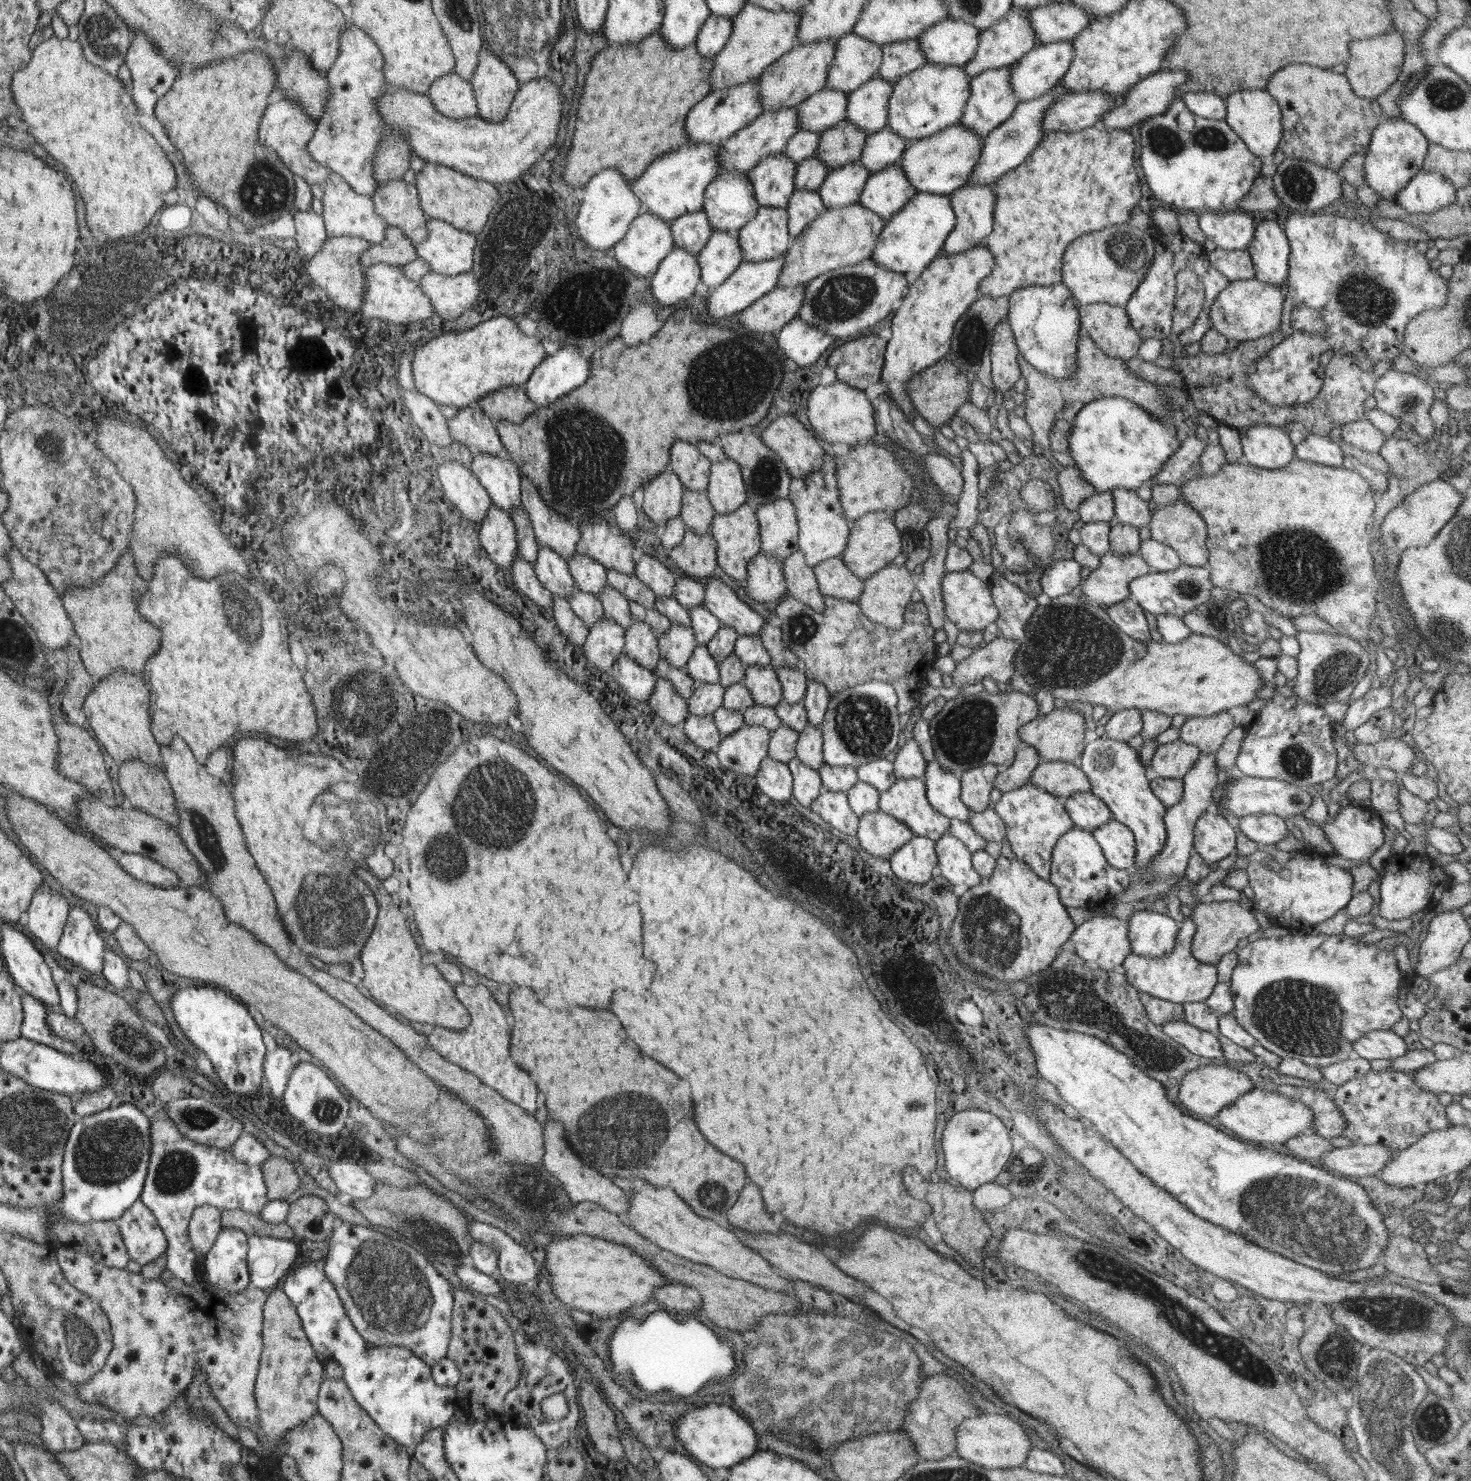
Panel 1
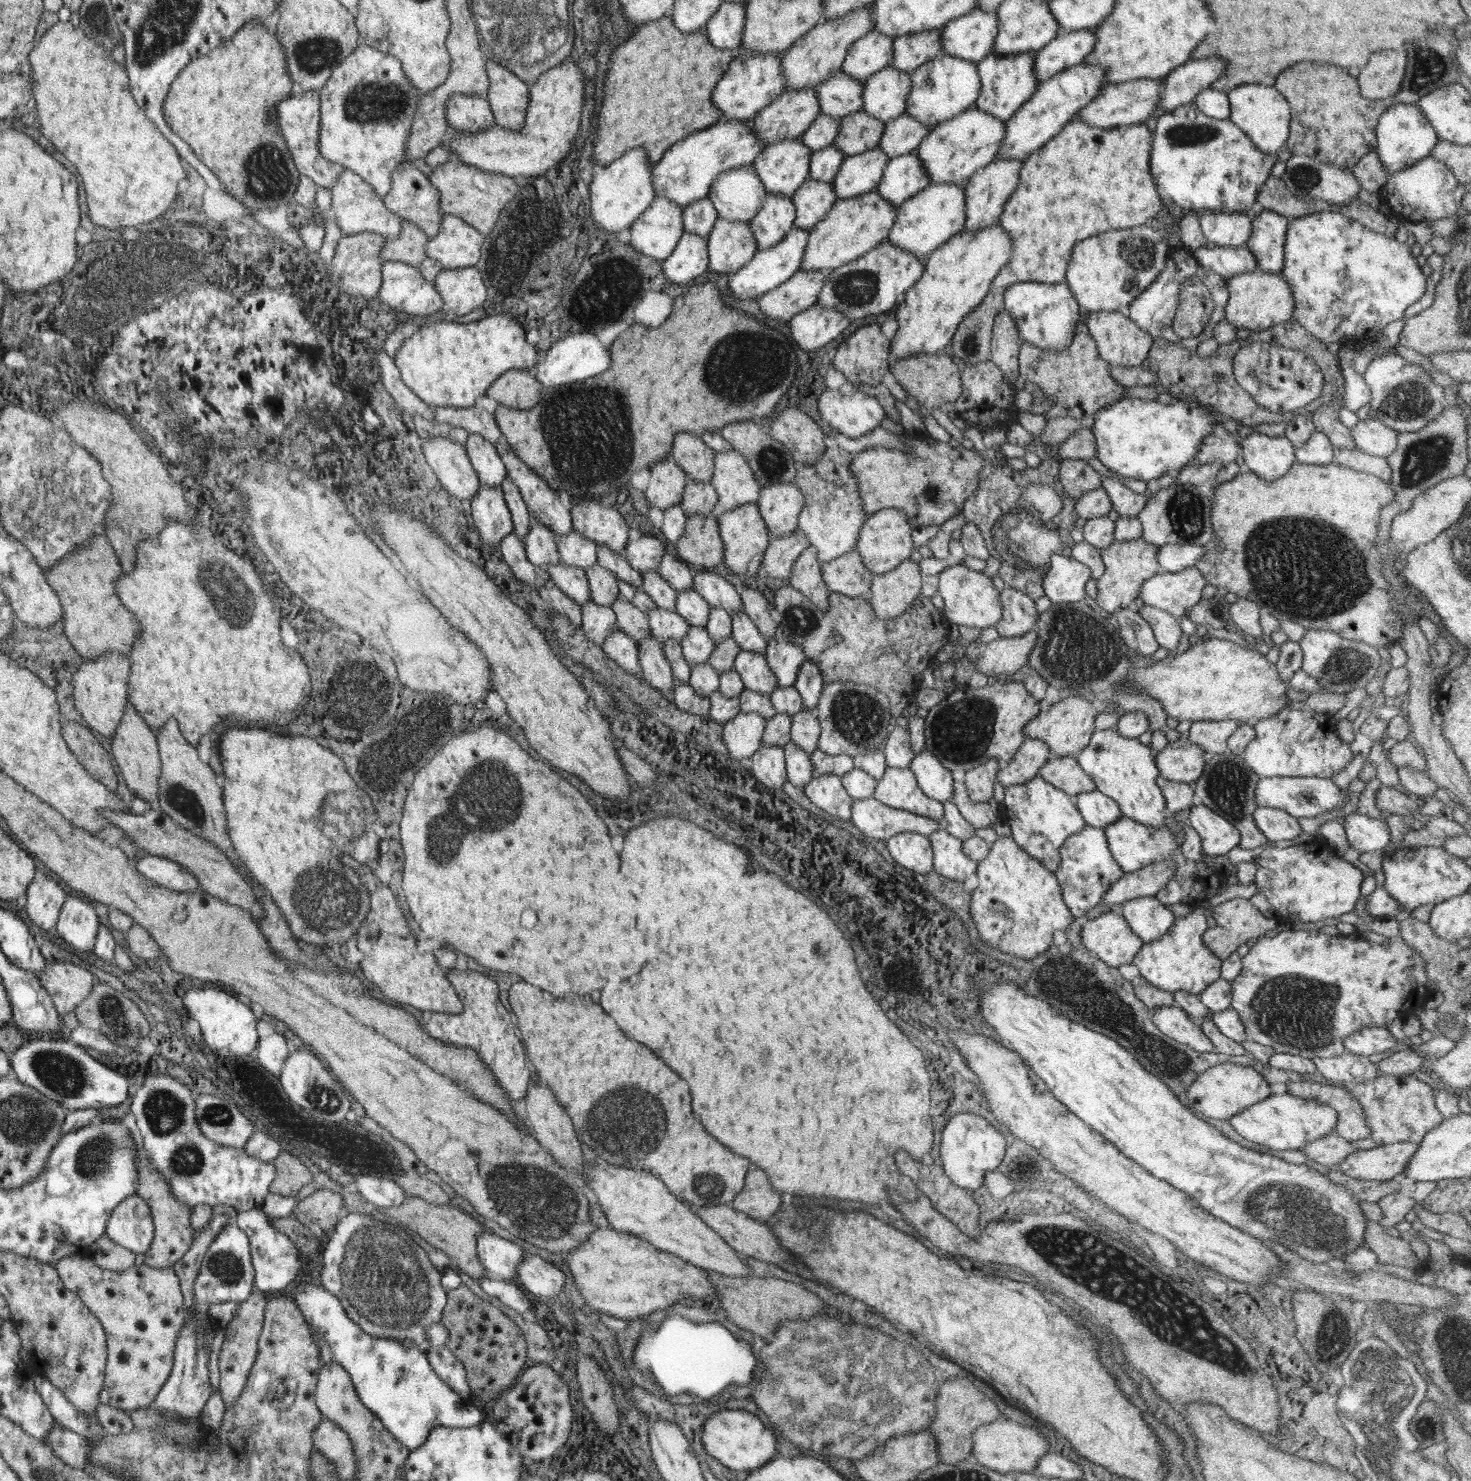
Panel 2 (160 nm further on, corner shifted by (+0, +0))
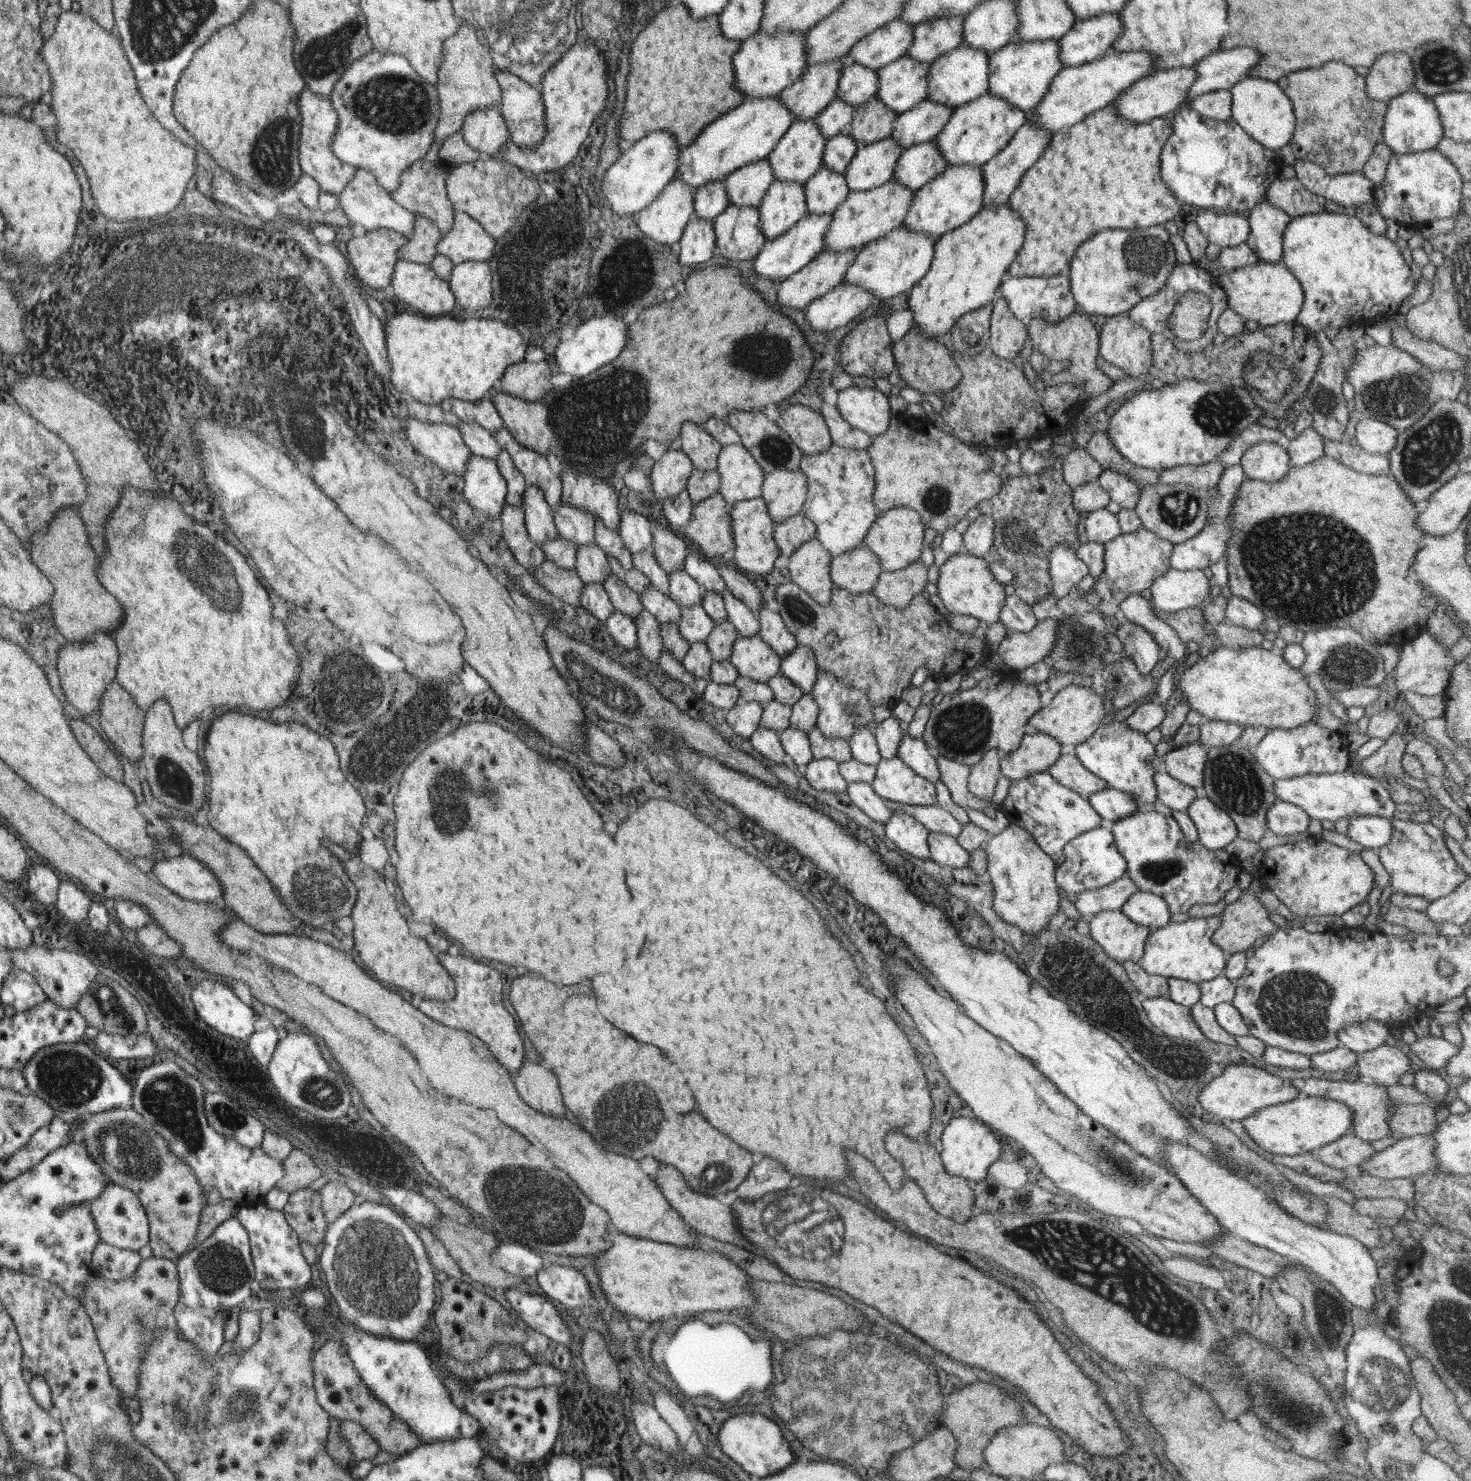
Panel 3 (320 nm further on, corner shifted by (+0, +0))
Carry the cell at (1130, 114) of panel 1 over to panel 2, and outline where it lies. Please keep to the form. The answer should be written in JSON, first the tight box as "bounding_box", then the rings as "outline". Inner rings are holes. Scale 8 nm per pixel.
{"bounding_box":[1157,58,1226,113],"outline":[[[1220,58],[1189,60],[1188,63],[1172,70],[1162,80],[1160,99],[1157,102],[1159,113],[1167,113],[1194,102],[1198,94],[1214,85],[1226,70],[1226,62]]]}

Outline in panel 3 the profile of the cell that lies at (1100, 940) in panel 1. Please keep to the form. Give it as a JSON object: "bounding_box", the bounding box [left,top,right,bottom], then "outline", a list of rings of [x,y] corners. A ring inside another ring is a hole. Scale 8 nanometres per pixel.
{"bounding_box":[1089,909,1154,963],"outline":[[[1121,909],[1096,913],[1090,917],[1089,925],[1092,938],[1110,958],[1120,962],[1138,963],[1146,939],[1154,931],[1151,926],[1132,922]]]}

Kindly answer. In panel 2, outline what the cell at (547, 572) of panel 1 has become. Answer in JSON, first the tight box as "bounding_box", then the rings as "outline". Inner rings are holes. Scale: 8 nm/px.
{"bounding_box":[524,518,562,569],"outline":[[[532,518],[530,532],[524,539],[525,552],[530,563],[543,569],[547,569],[550,564],[560,564],[562,560],[557,552],[556,539],[552,530]]]}

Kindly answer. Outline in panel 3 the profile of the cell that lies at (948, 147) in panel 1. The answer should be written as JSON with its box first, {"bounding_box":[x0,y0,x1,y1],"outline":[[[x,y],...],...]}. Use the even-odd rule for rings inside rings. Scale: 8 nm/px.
{"bounding_box":[934,93,1026,166],"outline":[[[987,93],[954,109],[950,121],[934,142],[950,166],[985,165],[1008,144],[1026,122],[1026,115],[1006,99]]]}

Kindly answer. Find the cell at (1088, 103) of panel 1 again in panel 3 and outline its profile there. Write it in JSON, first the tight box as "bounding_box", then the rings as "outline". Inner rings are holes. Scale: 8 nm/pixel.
{"bounding_box":[1110,68,1196,122],"outline":[[[1172,68],[1155,72],[1148,77],[1144,77],[1142,81],[1138,81],[1120,94],[1117,100],[1110,105],[1118,112],[1120,118],[1128,120],[1128,122],[1152,122],[1156,118],[1166,116],[1170,112],[1176,112],[1179,108],[1187,103],[1186,93],[1196,81],[1196,69],[1190,68]]]}

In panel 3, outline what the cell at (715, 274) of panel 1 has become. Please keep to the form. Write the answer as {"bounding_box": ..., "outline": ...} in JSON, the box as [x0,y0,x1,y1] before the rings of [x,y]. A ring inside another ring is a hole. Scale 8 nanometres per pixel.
{"bounding_box":[713,205,766,260],"outline":[[[728,205],[722,214],[713,221],[716,233],[716,244],[720,252],[728,260],[750,260],[755,257],[766,242],[761,233],[759,207],[739,207]]]}

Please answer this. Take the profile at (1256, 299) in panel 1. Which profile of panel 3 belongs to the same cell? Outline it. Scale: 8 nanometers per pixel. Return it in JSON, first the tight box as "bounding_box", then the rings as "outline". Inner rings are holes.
{"bounding_box":[1219,260,1303,330],"outline":[[[1282,260],[1277,263],[1258,261],[1247,267],[1227,271],[1219,278],[1219,283],[1226,291],[1229,308],[1243,316],[1245,322],[1256,320],[1260,328],[1269,330],[1276,324],[1296,321],[1303,305],[1303,288]]]}

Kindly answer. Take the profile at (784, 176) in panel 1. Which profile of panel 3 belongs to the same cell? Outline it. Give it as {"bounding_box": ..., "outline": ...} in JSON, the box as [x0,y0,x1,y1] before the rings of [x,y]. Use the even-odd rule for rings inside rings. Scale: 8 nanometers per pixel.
{"bounding_box":[767,120,827,185],"outline":[[[815,120],[793,122],[788,131],[767,156],[775,179],[804,185],[823,166],[823,154],[827,138],[820,132]]]}

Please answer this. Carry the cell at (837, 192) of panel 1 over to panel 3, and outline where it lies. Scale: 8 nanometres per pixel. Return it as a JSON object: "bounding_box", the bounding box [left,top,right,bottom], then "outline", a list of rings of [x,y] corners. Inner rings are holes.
{"bounding_box":[845,136,903,190],"outline":[[[892,136],[859,146],[845,172],[848,190],[872,190],[889,182],[903,149]]]}

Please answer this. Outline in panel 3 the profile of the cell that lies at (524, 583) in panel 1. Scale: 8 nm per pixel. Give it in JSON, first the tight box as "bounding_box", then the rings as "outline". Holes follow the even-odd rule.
{"bounding_box":[501,503,545,574],"outline":[[[504,503],[501,512],[503,537],[514,560],[531,574],[545,561],[541,546],[534,544],[525,526],[525,511]]]}

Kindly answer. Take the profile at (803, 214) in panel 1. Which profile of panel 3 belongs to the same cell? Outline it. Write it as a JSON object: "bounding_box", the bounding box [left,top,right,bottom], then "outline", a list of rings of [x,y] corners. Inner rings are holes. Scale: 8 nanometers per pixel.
{"bounding_box":[803,166,851,214],"outline":[[[824,166],[803,186],[808,213],[814,214],[834,213],[851,192],[845,174]]]}

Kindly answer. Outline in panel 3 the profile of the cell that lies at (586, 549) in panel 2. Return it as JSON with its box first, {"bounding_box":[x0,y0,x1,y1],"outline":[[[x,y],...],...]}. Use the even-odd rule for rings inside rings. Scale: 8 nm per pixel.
{"bounding_box":[553,498,595,550],"outline":[[[562,498],[553,517],[558,535],[570,540],[577,550],[595,541],[595,518],[584,509],[565,503]]]}

